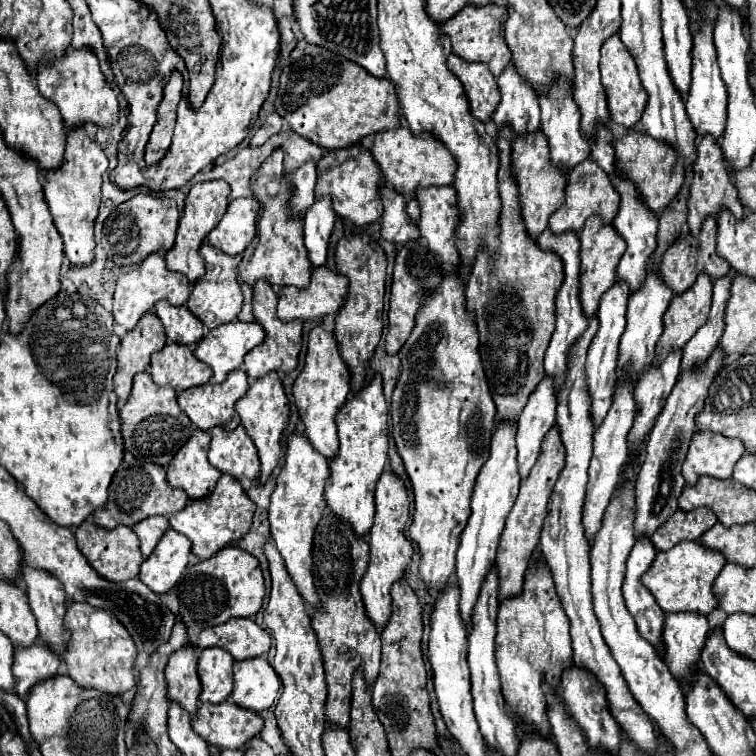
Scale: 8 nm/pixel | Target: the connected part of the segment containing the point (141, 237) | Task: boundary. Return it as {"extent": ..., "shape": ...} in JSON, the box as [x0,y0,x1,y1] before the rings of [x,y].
{"extent":[102,194,178,266],"shape":[[[136,194],[128,202],[116,206],[112,214],[104,220],[102,248],[116,266],[140,264],[148,254],[158,250],[170,250],[178,228],[178,208],[174,200],[156,198],[152,194]]]}

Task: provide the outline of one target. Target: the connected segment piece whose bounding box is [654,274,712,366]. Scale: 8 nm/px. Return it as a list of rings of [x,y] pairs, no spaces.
[[[700,274],[696,284],[680,296],[674,296],[664,314],[664,332],[656,346],[654,366],[658,366],[674,348],[682,348],[696,330],[706,324],[712,304],[712,280]]]

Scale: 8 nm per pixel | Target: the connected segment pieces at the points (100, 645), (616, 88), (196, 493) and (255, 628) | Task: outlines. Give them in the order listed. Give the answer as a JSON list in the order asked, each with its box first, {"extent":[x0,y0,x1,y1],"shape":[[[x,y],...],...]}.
[{"extent":[66,604,136,696],"shape":[[[68,604],[66,610],[66,628],[72,630],[72,638],[66,650],[66,668],[68,668],[68,676],[78,682],[82,688],[96,688],[100,692],[112,694],[112,696],[122,696],[128,690],[132,690],[136,686],[136,676],[134,676],[134,660],[136,660],[136,646],[134,640],[130,638],[130,634],[126,632],[126,628],[114,620],[114,634],[116,638],[108,644],[108,642],[98,642],[88,626],[90,614],[94,612],[92,606],[86,604]]]},{"extent":[600,34,646,128],"shape":[[[618,34],[610,36],[602,46],[600,72],[602,72],[602,86],[604,86],[606,96],[608,96],[608,110],[610,110],[612,122],[622,124],[626,128],[634,128],[640,122],[642,110],[646,106],[646,90],[640,84],[636,62],[628,54],[626,46],[622,46],[622,40],[618,38]]]},{"extent":[166,430,222,500],"shape":[[[196,430],[168,464],[166,472],[168,486],[186,490],[186,494],[192,500],[208,496],[214,490],[218,478],[222,476],[220,470],[212,468],[206,458],[208,444],[210,444],[210,434],[204,430]]]},{"extent":[198,618,270,660],"shape":[[[230,618],[228,622],[206,628],[198,636],[198,648],[218,646],[232,654],[234,660],[256,658],[268,652],[270,634],[250,618]]]}]

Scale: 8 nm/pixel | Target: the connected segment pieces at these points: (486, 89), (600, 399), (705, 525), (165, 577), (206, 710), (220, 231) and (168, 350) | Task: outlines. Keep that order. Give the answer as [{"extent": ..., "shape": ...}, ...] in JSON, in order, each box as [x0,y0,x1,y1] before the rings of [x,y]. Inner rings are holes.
[{"extent":[446,54,498,122],"shape":[[[450,54],[446,64],[464,84],[472,114],[478,120],[488,122],[490,114],[494,112],[494,106],[498,104],[498,86],[496,86],[496,78],[488,70],[488,64],[466,62],[456,54]]]},{"extent":[584,282,628,428],"shape":[[[616,282],[602,298],[600,310],[598,310],[598,320],[600,328],[596,336],[590,342],[586,364],[584,364],[584,374],[586,374],[586,386],[590,394],[590,418],[594,428],[602,424],[602,418],[608,414],[608,408],[612,404],[612,394],[614,394],[614,362],[618,360],[618,342],[626,326],[626,304],[628,304],[628,286],[622,282]]]},{"extent":[652,508,716,550],"shape":[[[696,508],[692,512],[676,510],[674,516],[668,518],[652,536],[652,544],[658,550],[670,550],[672,546],[684,542],[684,540],[694,540],[698,542],[700,536],[710,530],[716,524],[716,516],[710,508]]]},{"extent":[140,528,190,594],"shape":[[[168,528],[148,560],[140,566],[140,580],[156,594],[166,594],[184,574],[190,540]]]},{"extent":[192,700,264,748],"shape":[[[230,700],[220,704],[204,702],[192,718],[192,728],[208,744],[216,744],[220,748],[238,748],[260,734],[264,720],[260,714],[234,706]]]},{"extent":[206,198,260,256],"shape":[[[236,198],[228,204],[224,218],[206,236],[206,242],[230,256],[242,254],[256,236],[260,202],[256,198]]]},{"extent":[150,342,212,392],"shape":[[[172,342],[152,354],[150,376],[154,384],[172,386],[176,392],[182,392],[206,384],[212,378],[212,370],[194,358],[190,346],[178,346]]]}]

